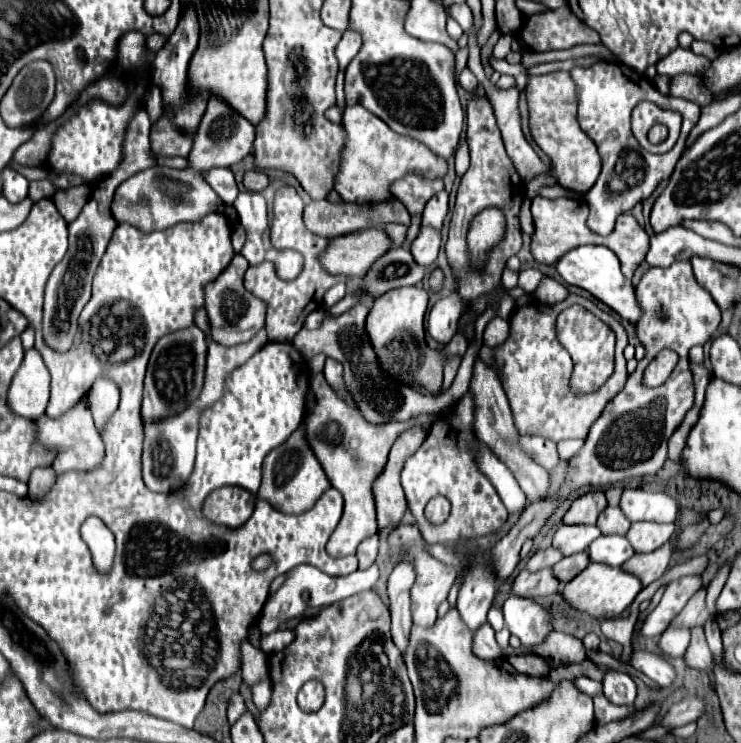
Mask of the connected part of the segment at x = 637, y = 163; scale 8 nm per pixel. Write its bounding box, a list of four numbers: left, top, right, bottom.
[571,61,699,235]

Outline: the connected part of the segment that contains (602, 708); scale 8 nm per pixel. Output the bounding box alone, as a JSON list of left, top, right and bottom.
[593,695,635,725]

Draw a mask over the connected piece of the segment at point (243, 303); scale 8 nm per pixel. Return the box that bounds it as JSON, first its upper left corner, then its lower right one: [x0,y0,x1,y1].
[205,255,267,345]

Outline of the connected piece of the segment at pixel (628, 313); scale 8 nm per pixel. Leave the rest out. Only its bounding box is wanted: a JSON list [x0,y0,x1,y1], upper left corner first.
[555,245,641,323]

